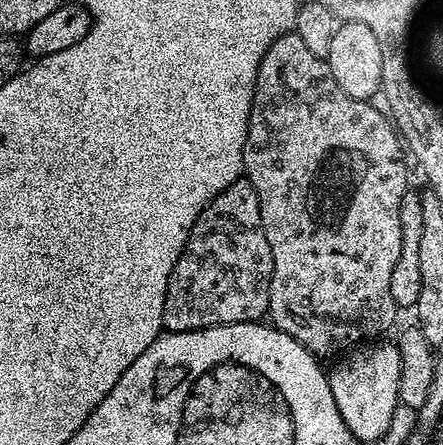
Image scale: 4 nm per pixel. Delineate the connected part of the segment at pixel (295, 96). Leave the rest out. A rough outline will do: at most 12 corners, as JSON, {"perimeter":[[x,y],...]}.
{"perimeter":[[279,35],[243,174],[268,315],[317,357],[396,319],[406,151]]}

